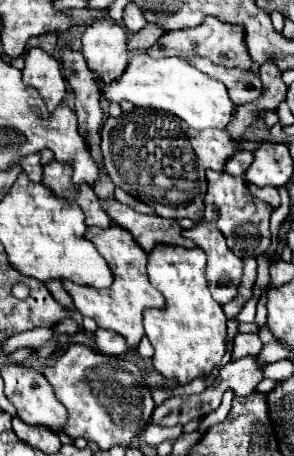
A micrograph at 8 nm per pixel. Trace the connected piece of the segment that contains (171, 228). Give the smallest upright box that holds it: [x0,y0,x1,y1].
[102,199,194,253]

